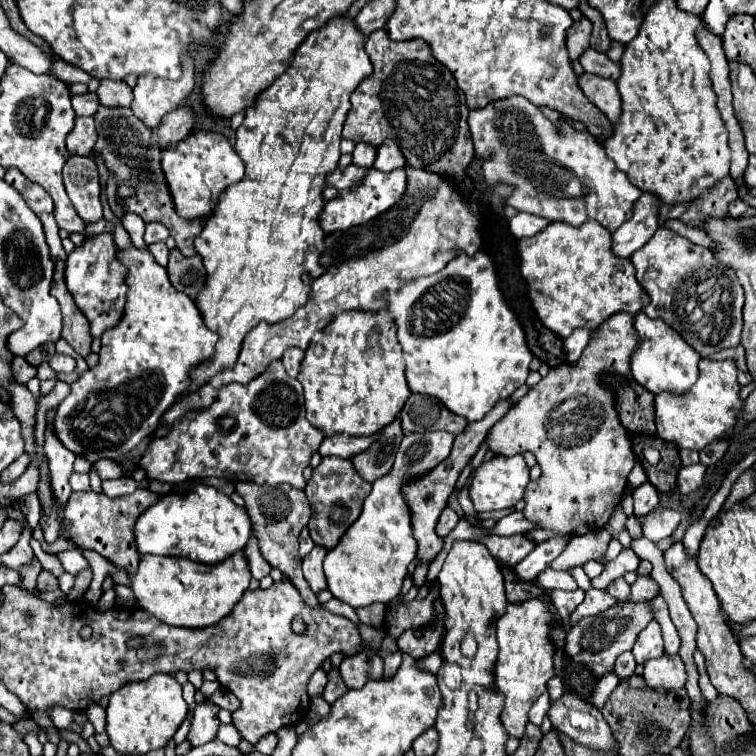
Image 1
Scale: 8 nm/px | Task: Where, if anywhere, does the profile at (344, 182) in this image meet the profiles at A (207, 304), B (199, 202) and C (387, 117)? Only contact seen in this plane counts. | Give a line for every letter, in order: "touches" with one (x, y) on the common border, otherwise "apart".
A: touches (327, 173)
B: apart
C: apart

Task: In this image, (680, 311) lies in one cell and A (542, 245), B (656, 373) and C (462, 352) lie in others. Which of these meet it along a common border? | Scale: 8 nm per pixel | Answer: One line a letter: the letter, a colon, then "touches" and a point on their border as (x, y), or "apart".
A: touches (640, 284)
B: touches (675, 332)
C: apart

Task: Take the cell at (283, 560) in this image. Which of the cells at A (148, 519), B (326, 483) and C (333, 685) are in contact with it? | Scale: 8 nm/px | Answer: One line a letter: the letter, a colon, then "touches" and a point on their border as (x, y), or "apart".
A: touches (249, 518)
B: touches (310, 507)
C: apart

